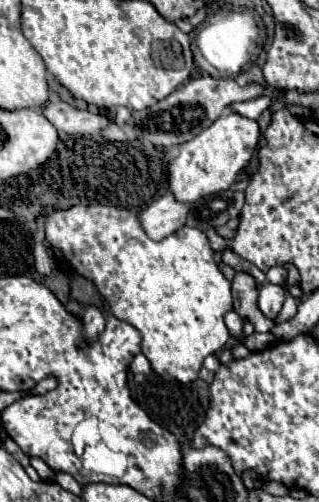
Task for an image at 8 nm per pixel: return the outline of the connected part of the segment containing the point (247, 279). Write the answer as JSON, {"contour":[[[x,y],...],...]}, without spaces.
{"contour":[[[245,271],[235,273],[233,299],[235,299],[235,311],[243,319],[251,319],[255,325],[255,331],[265,333],[265,331],[271,331],[271,327],[275,327],[275,323],[267,319],[257,307],[257,281],[249,273]]]}

